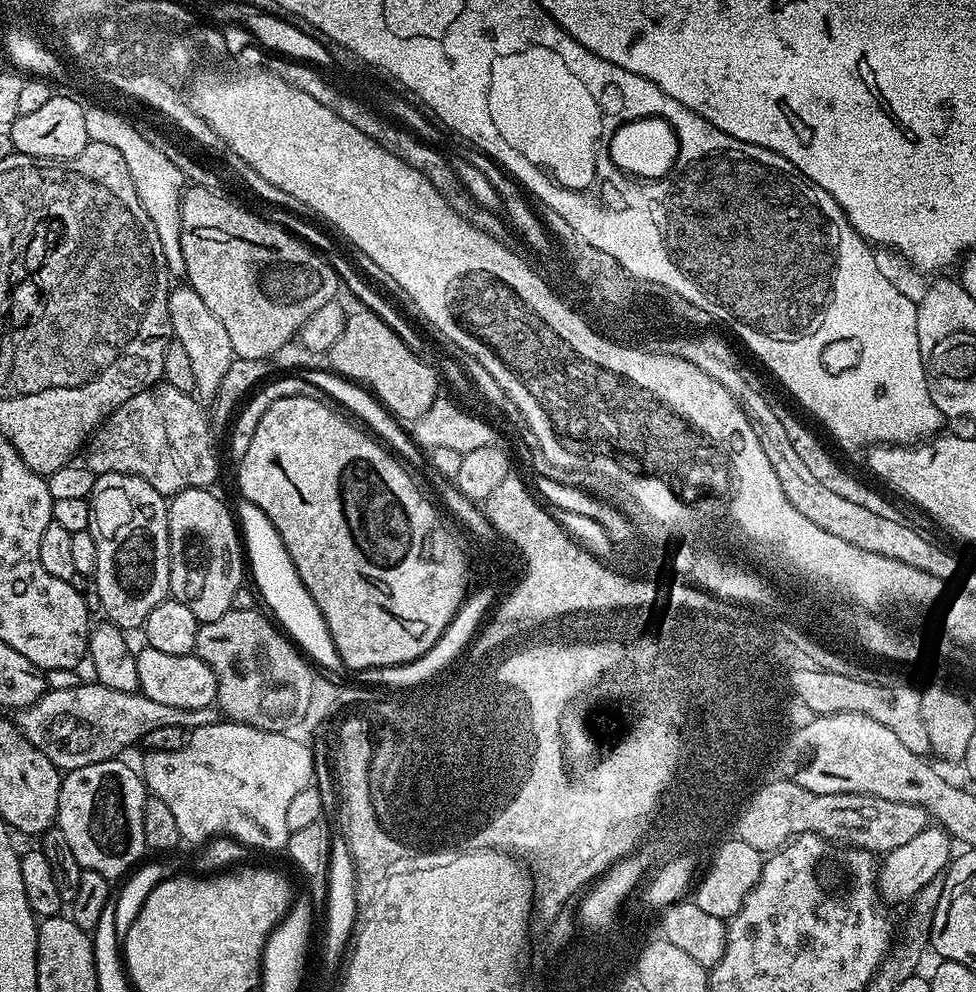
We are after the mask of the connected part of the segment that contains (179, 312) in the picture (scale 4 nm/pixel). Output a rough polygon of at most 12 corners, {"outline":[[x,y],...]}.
{"outline":[[191,286],[168,294],[197,400],[211,402],[233,362],[226,330]]}

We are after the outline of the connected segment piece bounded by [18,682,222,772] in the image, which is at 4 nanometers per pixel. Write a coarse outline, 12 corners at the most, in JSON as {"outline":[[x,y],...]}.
{"outline":[[97,682],[19,709],[64,772],[123,757],[162,726],[222,720]]}

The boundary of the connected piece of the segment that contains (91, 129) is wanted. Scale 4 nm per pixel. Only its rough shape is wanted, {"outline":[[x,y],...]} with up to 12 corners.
{"outline":[[84,111],[90,142],[115,146],[162,243],[169,275],[185,277],[174,162],[120,115]]}

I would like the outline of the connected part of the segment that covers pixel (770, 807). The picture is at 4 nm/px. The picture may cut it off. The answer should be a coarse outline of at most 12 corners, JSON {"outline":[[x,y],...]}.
{"outline":[[776,778],[735,835],[771,854],[806,834],[873,854],[918,838],[917,804]]}

